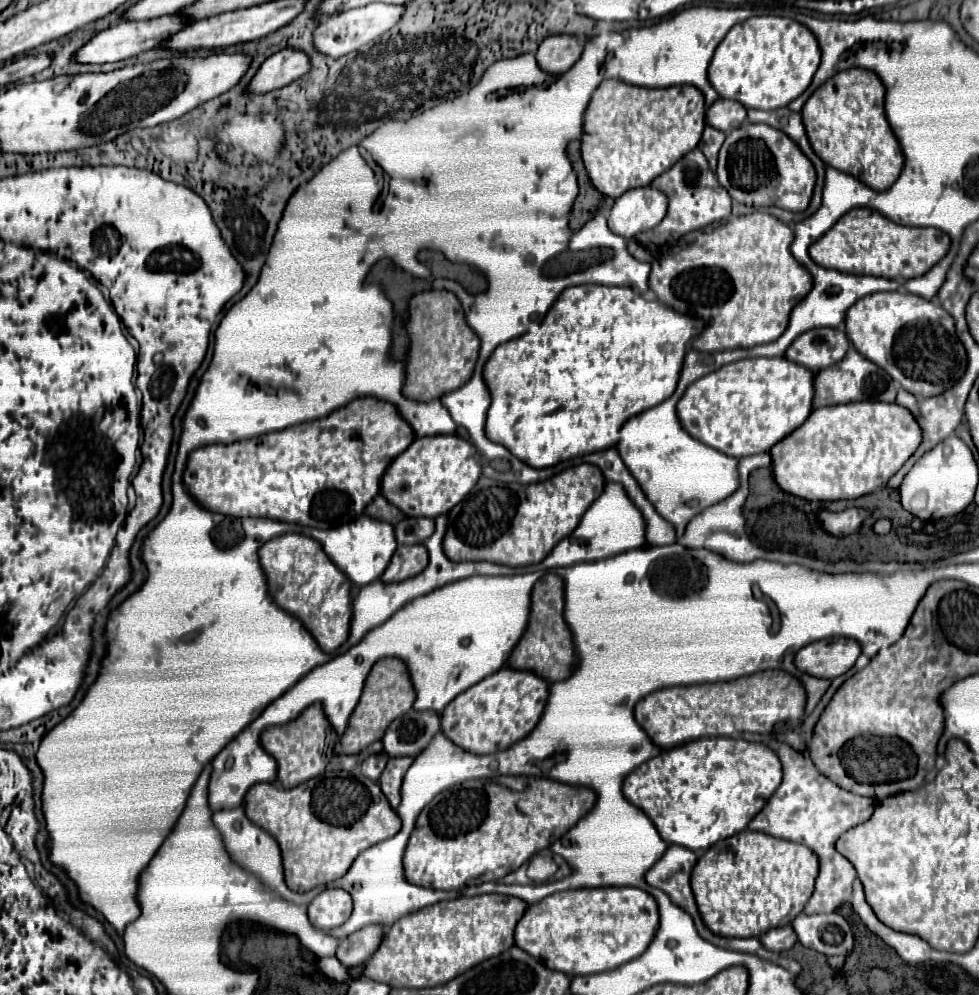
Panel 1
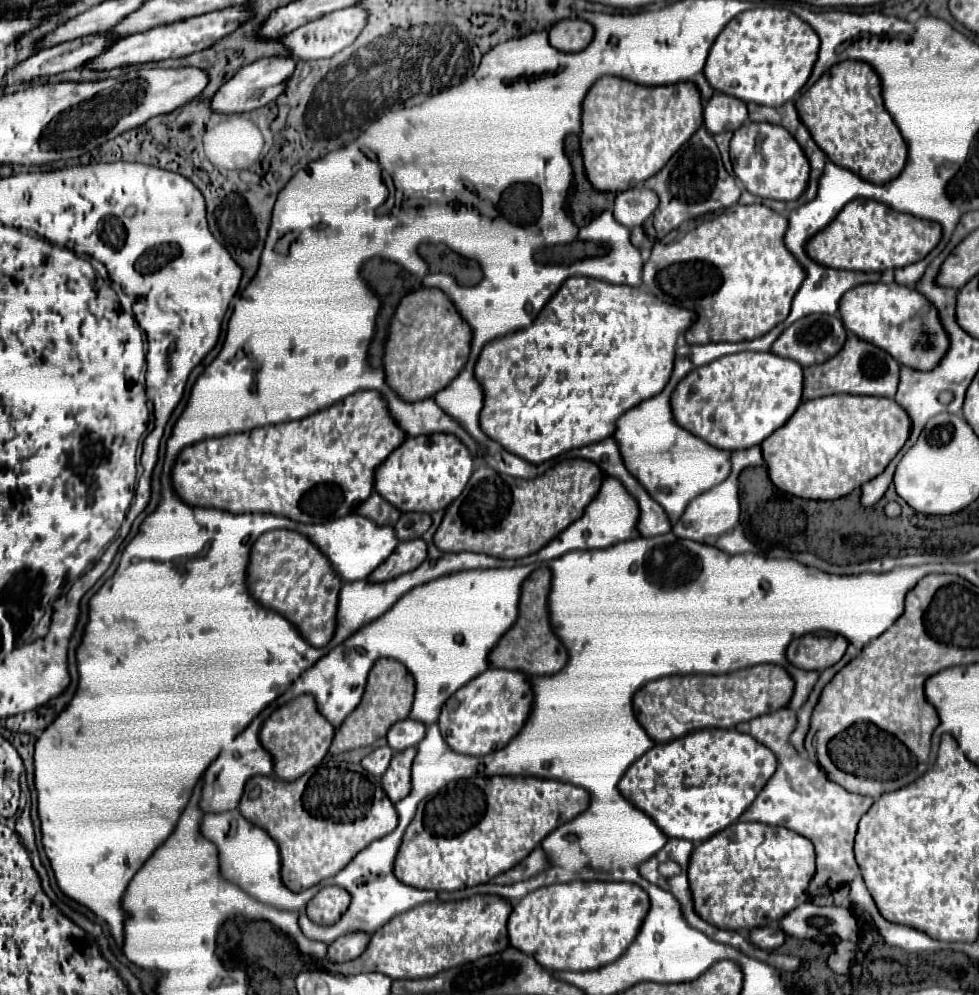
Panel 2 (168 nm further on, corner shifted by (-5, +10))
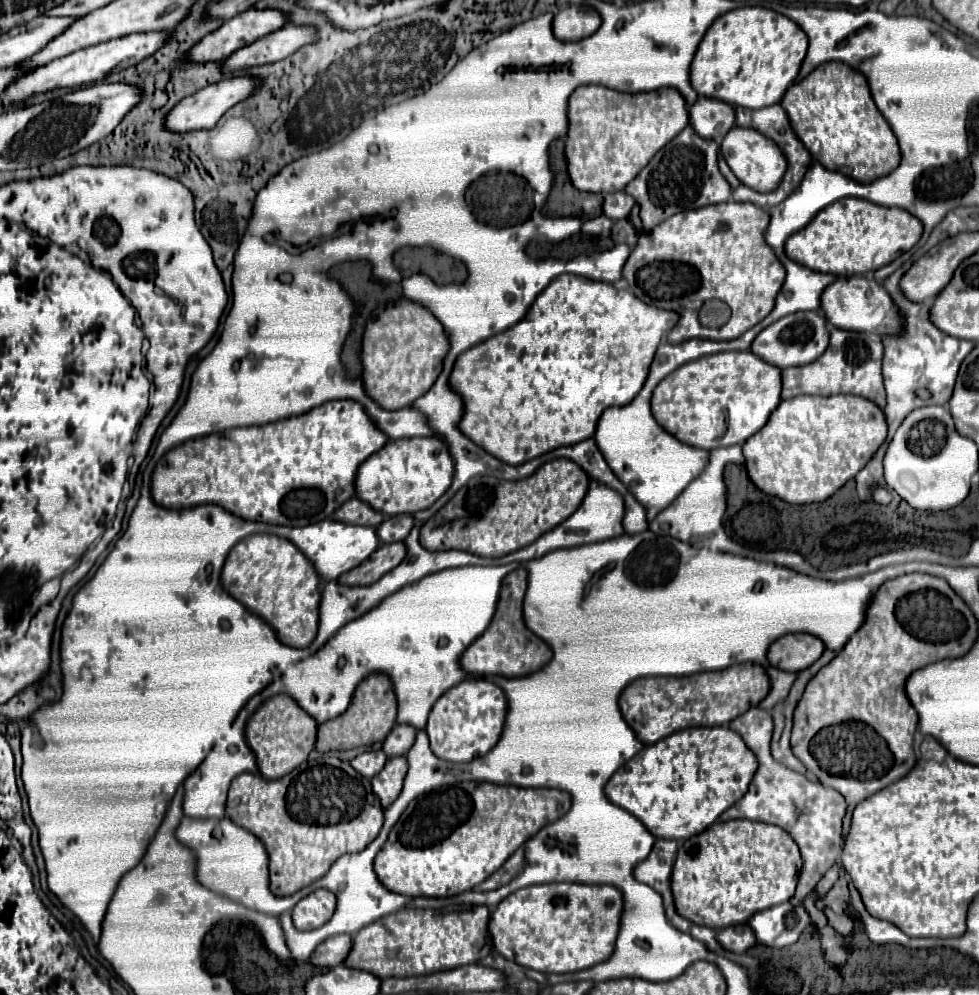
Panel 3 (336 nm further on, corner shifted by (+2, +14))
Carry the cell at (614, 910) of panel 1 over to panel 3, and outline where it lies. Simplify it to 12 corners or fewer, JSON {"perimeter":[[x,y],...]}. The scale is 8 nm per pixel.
{"perimeter":[[526,886],[490,916],[494,948],[550,974],[610,958],[616,886]]}

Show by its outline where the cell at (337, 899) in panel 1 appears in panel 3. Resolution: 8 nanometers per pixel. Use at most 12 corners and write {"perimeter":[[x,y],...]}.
{"perimeter":[[318,888],[302,898],[292,920],[298,930],[326,924],[336,908],[334,892]]}

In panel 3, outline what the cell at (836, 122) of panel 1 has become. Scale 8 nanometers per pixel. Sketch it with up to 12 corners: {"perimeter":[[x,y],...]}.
{"perimeter":[[824,62],[782,98],[824,168],[900,164],[864,74]]}

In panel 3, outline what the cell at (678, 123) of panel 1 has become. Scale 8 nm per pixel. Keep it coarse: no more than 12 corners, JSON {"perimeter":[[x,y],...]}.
{"perimeter":[[676,88],[572,92],[582,192],[624,190],[688,126]]}

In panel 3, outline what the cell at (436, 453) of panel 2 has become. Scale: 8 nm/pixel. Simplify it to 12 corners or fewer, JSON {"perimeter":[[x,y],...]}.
{"perimeter":[[400,438],[358,470],[356,496],[394,516],[452,484],[438,438]]}

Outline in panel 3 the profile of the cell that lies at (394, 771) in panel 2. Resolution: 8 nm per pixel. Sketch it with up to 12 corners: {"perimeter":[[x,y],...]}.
{"perimeter":[[394,756],[372,778],[372,790],[388,808],[402,792],[406,756]]}

